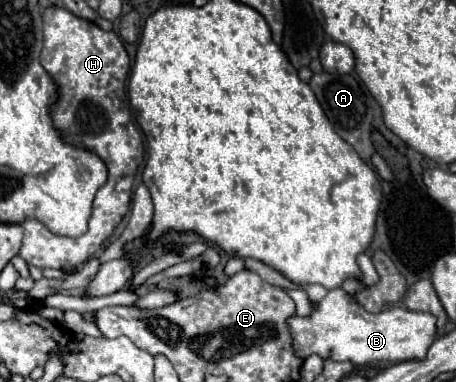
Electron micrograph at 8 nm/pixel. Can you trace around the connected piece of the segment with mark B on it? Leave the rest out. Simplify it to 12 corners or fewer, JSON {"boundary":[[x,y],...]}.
{"boundary":[[341,288],[287,318],[295,356],[419,360],[435,316],[371,314]]}

